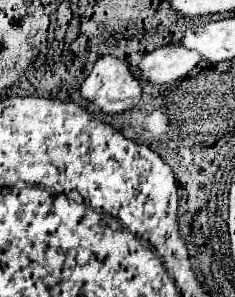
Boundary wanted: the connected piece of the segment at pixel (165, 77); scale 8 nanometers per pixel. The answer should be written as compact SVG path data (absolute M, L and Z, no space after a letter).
M173 40L143 58L139 64L139 78L151 84L175 82L195 70L201 60L199 54L183 48L181 40Z

